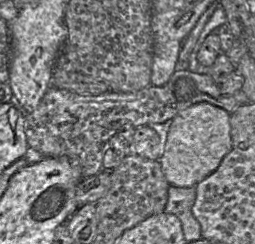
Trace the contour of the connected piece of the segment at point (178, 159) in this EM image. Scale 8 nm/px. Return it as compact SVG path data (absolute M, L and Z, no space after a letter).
M207 102L180 111L166 126L164 150L160 163L170 185L195 187L212 174L232 151L231 113Z

